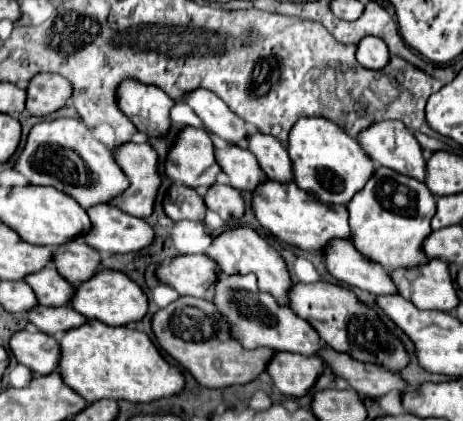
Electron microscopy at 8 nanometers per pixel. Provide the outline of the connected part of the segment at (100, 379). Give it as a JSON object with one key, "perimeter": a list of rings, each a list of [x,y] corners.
{"perimeter":[[[87,319],[85,325],[69,329],[59,341],[61,357],[59,371],[65,385],[79,393],[87,403],[99,399],[125,399],[147,403],[169,397],[183,389],[183,375],[169,365],[153,341],[131,327],[111,327],[97,319]]]}

